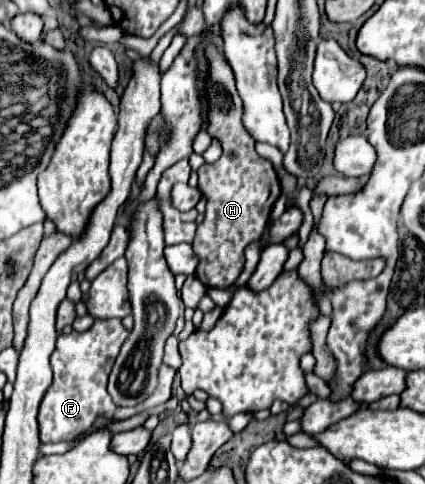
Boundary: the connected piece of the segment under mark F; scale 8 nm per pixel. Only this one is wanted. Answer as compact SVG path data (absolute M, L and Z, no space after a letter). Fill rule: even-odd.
M119 319L109 321L95 321L87 331L71 331L57 337L55 351L51 355L51 369L53 369L53 383L47 389L41 409L39 409L39 433L41 443L59 443L59 441L71 441L83 431L87 431L99 417L105 419L129 419L141 411L153 409L157 405L167 403L171 397L171 383L175 377L175 369L169 365L161 365L159 371L159 385L157 391L137 407L119 407L111 401L111 395L107 393L107 377L115 363L117 351L121 349L121 343L125 341L125 327Z

